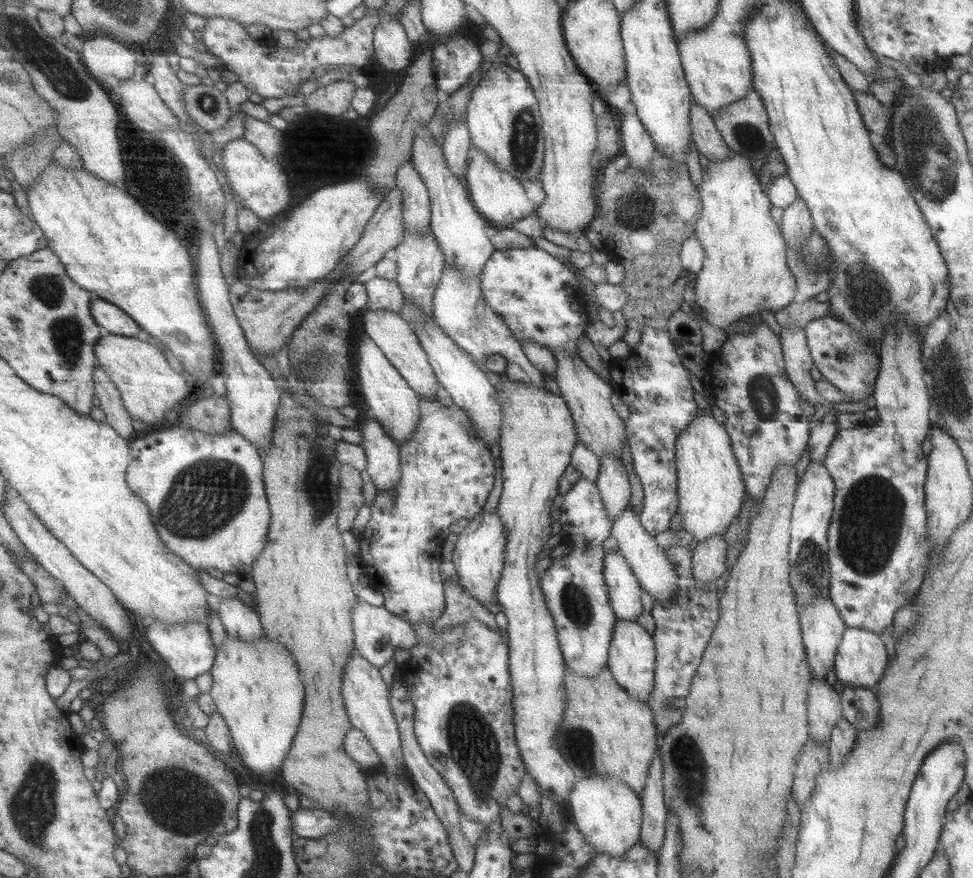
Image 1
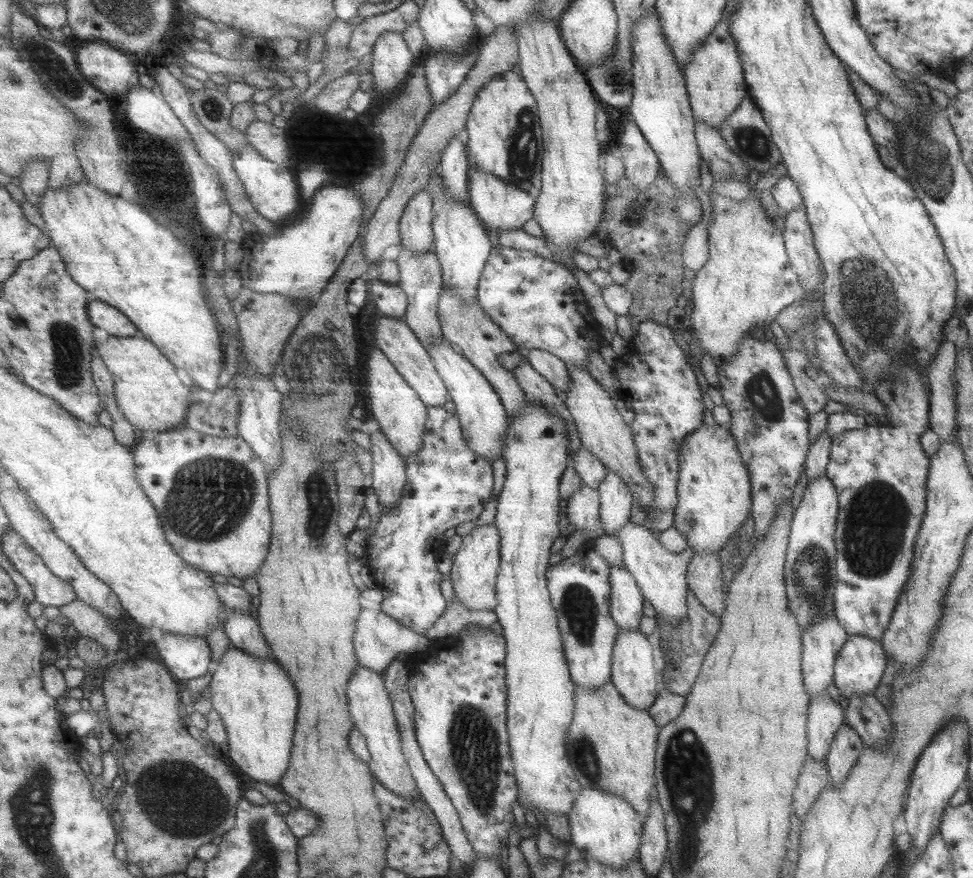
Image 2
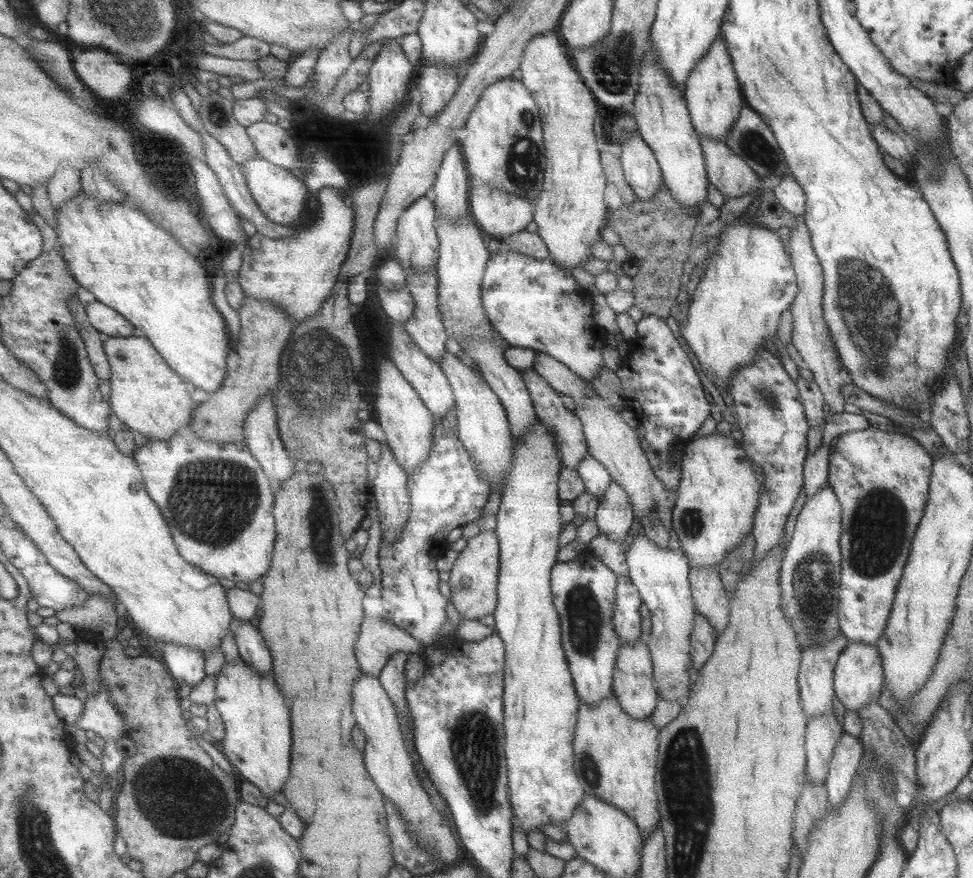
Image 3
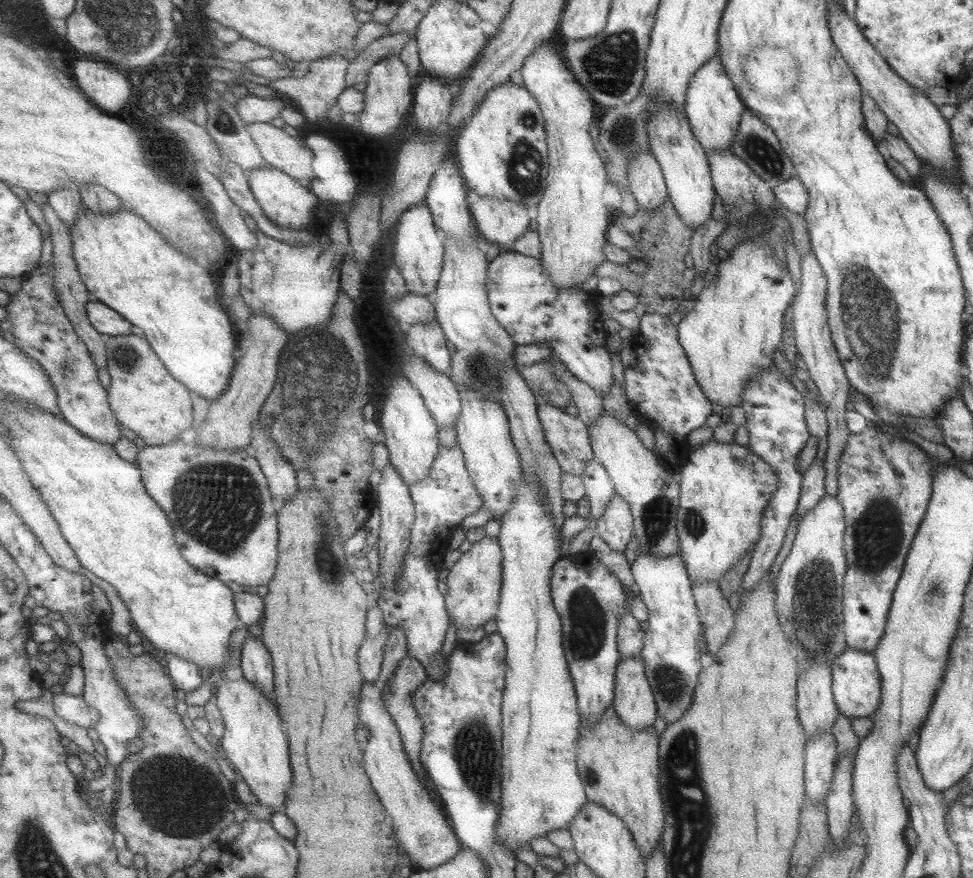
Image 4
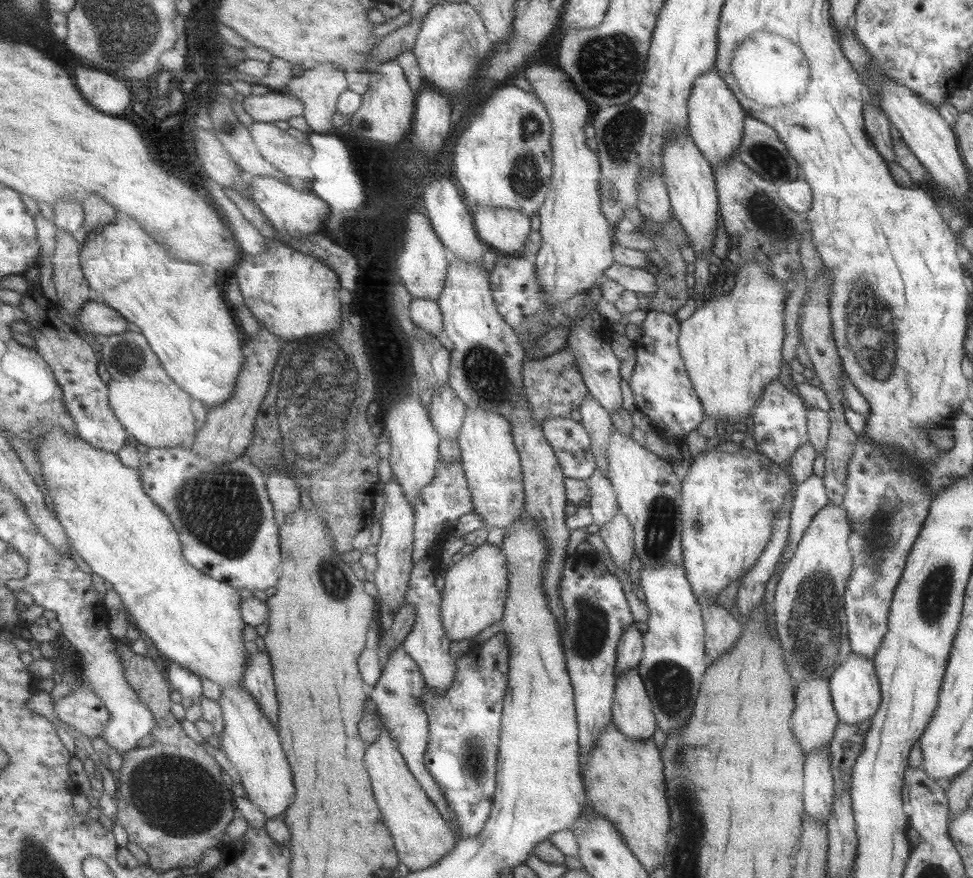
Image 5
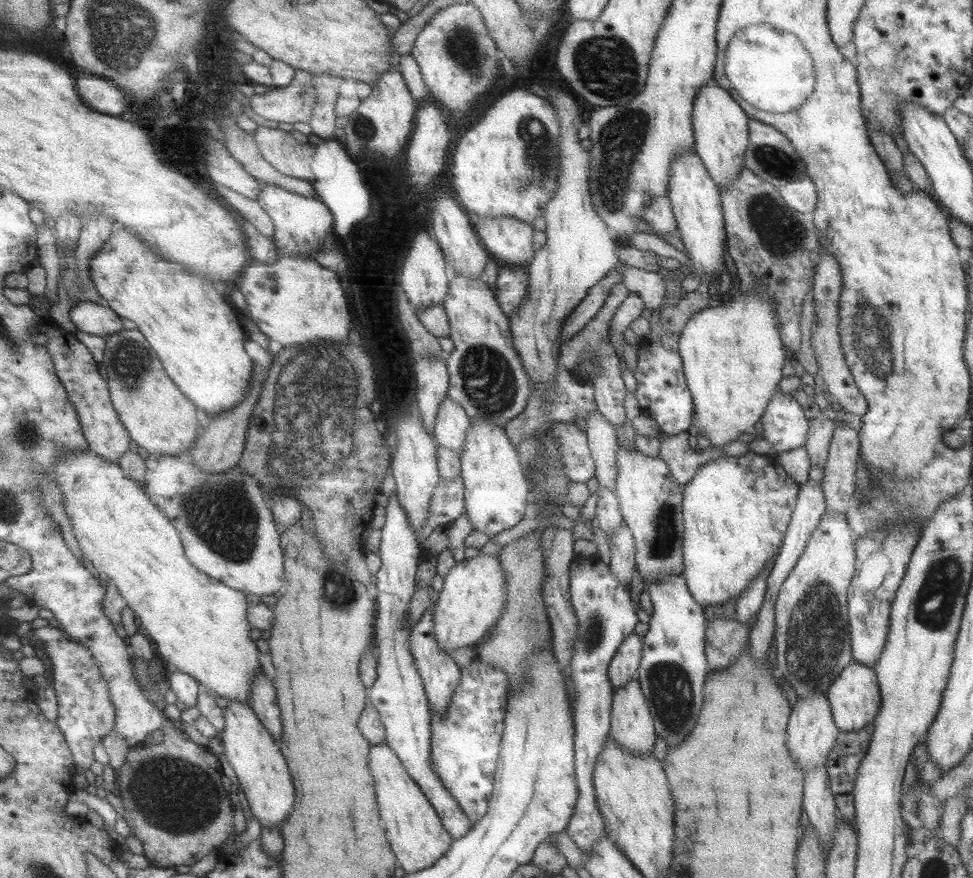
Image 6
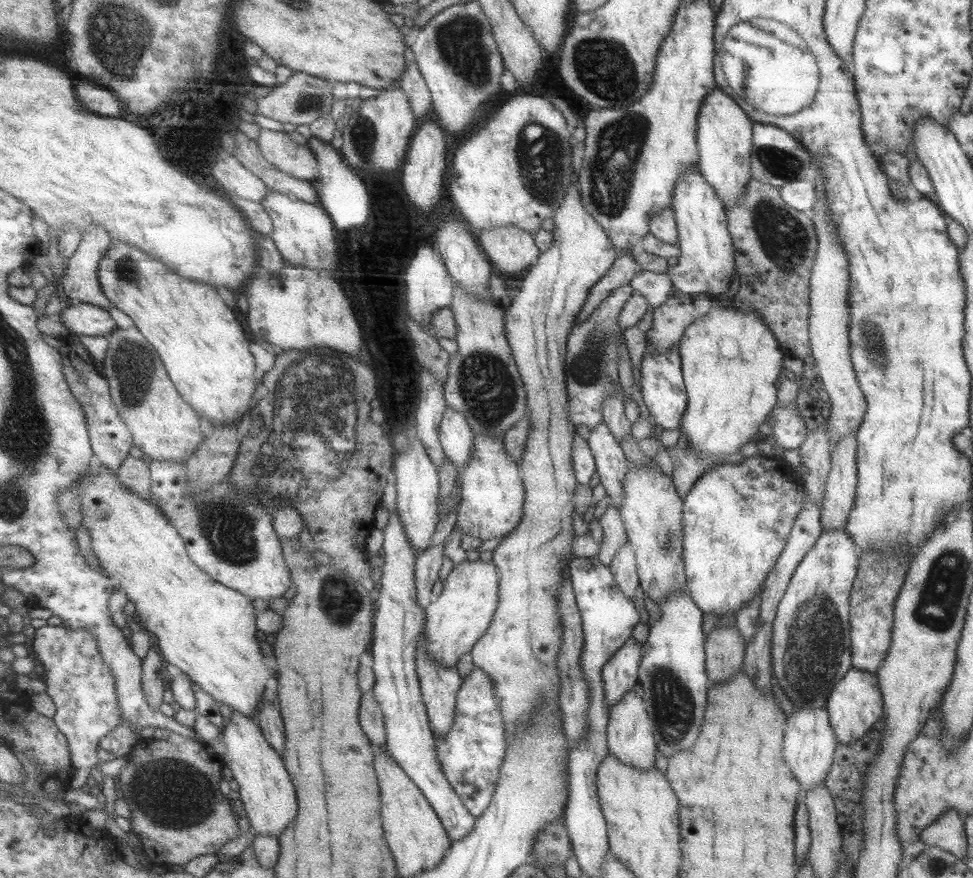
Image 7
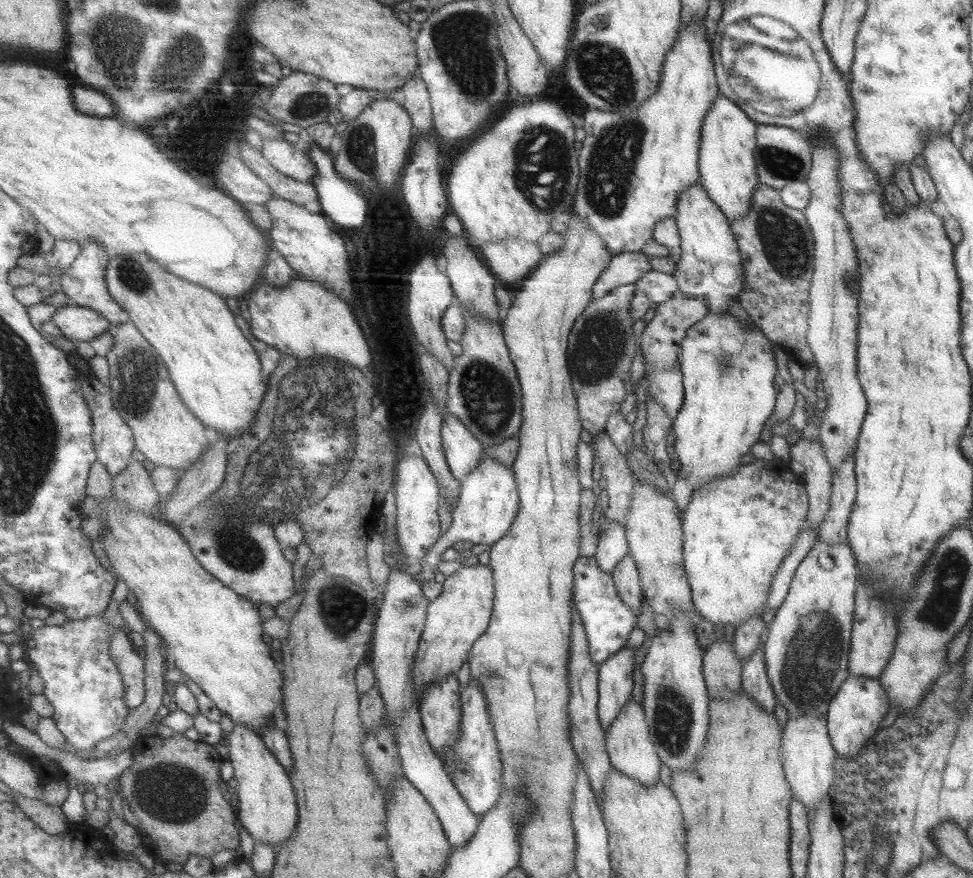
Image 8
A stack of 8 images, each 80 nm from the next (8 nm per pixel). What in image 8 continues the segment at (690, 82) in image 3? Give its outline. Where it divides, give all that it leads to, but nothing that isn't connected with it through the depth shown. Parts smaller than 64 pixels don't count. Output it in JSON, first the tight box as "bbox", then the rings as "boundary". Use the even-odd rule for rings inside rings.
{"bbox":[698,94,759,223],"boundary":[[[718,94],[702,120],[698,152],[698,182],[729,223],[748,213],[751,195],[759,183],[754,161],[756,126],[728,98]]]}

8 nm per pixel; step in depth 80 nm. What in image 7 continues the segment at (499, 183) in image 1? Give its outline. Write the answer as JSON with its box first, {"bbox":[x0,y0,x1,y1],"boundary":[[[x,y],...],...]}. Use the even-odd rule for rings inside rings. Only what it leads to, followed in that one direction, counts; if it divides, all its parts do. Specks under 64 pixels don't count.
{"bbox":[479,226,538,276],"boundary":[[[516,226],[494,228],[482,232],[479,238],[499,276],[522,276],[538,260],[534,235]]]}

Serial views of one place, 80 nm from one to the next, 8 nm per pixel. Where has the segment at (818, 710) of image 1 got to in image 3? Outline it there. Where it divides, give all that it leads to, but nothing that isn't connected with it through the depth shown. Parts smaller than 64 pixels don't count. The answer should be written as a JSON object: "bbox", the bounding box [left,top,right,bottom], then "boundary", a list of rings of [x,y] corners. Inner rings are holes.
{"bbox":[804,714,842,784],"boundary":[[[834,714],[814,716],[806,723],[804,751],[806,754],[806,782],[820,784],[829,772],[829,761],[833,749],[842,735]]]}

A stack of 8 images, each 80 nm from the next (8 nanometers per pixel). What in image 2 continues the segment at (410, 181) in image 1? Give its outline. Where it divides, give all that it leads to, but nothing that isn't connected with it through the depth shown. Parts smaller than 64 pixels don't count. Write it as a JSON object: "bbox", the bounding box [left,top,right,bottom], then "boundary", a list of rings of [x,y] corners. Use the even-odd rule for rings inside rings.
{"bbox":[400,189,437,254],"boundary":[[[423,189],[413,197],[400,224],[401,247],[418,254],[427,254],[436,250],[437,235],[434,231],[436,212],[434,199],[428,191]]]}

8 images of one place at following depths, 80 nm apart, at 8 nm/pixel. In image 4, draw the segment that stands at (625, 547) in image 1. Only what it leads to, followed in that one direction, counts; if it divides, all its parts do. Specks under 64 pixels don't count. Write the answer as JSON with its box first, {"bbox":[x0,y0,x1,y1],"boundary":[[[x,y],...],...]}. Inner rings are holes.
{"bbox":[630,549,702,725],"boundary":[[[637,549],[637,558],[631,564],[630,572],[640,592],[638,597],[648,610],[648,627],[644,632],[642,649],[640,650],[645,678],[653,695],[656,714],[668,725],[677,722],[688,709],[695,686],[697,686],[699,672],[702,670],[699,663],[700,650],[698,647],[698,640],[702,634],[702,624],[692,595],[692,582],[689,580],[685,563],[679,554],[667,558],[655,558],[653,554],[646,554],[645,550]]]}

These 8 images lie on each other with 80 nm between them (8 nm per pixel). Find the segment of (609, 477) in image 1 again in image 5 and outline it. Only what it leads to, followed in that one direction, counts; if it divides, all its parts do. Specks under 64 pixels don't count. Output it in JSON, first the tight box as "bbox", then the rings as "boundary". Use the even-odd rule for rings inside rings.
{"bbox":[596,510,634,570],"boundary":[[[618,510],[609,522],[601,525],[596,533],[606,546],[608,556],[620,570],[629,566],[629,560],[634,553],[634,535],[629,521],[625,515]]]}

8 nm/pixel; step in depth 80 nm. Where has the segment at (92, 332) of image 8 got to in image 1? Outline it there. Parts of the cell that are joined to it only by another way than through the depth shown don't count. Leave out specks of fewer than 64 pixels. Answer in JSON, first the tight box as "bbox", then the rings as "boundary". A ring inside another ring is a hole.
{"bbox":[92,298,151,340],"boundary":[[[94,298],[92,313],[100,326],[103,326],[110,334],[143,338],[143,340],[151,338],[147,332],[143,331],[143,327],[139,326],[130,314],[127,314],[127,311],[104,298]]]}

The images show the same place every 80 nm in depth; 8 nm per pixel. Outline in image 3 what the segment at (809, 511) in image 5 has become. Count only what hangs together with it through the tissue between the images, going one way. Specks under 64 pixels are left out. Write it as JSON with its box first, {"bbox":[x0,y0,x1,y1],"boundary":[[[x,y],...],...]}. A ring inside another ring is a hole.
{"bbox":[802,446,830,496],"boundary":[[[817,446],[815,453],[805,458],[802,471],[802,487],[805,496],[813,496],[828,482],[830,446]]]}

